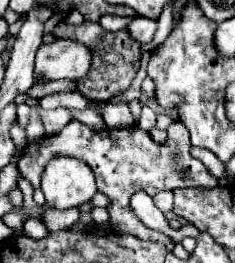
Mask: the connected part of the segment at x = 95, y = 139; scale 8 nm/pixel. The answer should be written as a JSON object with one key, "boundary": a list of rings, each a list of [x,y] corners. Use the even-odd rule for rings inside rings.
{"boundary":[[[71,120],[63,132],[55,134],[55,136],[45,136],[39,144],[31,144],[23,150],[21,160],[17,164],[19,174],[29,180],[33,184],[33,188],[39,186],[41,180],[41,172],[45,168],[45,164],[53,158],[53,156],[73,156],[83,160],[85,164],[91,166],[95,175],[96,185],[99,192],[103,192],[109,198],[109,222],[113,226],[113,230],[117,232],[129,232],[135,234],[137,238],[145,238],[145,240],[153,240],[153,242],[163,242],[169,244],[171,238],[155,232],[151,228],[147,228],[131,210],[129,206],[129,198],[137,192],[137,190],[145,190],[147,194],[157,194],[159,190],[175,190],[175,188],[215,188],[217,186],[217,178],[209,174],[209,170],[205,168],[205,164],[197,158],[191,156],[189,152],[191,144],[189,144],[189,132],[185,130],[185,126],[181,126],[181,122],[173,122],[169,128],[169,136],[163,144],[155,144],[149,136],[149,132],[139,130],[137,126],[129,126],[129,128],[103,128],[99,132],[91,130],[87,124],[79,122],[79,120]],[[175,166],[185,166],[189,170],[189,178],[181,178],[179,174],[175,174]]]}

